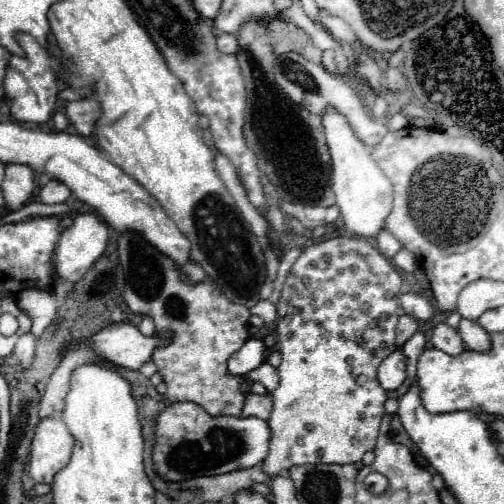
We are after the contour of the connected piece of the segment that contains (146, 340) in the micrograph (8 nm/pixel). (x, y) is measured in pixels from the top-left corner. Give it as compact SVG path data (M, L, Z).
M118 322L102 328L92 336L92 344L98 356L110 360L116 366L138 370L142 364L152 360L152 352L170 342L170 332L156 332L144 336L138 326L128 322Z

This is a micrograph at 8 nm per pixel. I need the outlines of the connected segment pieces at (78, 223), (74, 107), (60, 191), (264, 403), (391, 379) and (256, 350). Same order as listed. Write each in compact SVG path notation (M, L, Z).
M80 214L74 218L74 224L62 232L58 246L56 246L56 272L60 278L76 284L86 270L102 256L108 244L108 226L98 214Z
M94 98L68 102L66 104L66 116L74 124L78 134L92 138L92 126L100 118L100 102L96 102Z
M50 180L50 182L38 192L36 200L42 202L42 204L62 204L62 202L68 200L68 196L70 196L68 186L64 186L64 184L58 182L58 180Z
M248 394L246 396L242 416L256 416L256 418L268 420L270 418L270 412L272 412L272 398L270 398L270 394L266 394L266 396Z
M396 350L392 352L378 368L378 382L384 390L398 390L406 378L406 362L408 358Z
M250 338L238 352L232 354L228 360L228 370L230 374L248 374L250 370L258 368L264 362L266 354L266 344L262 338Z

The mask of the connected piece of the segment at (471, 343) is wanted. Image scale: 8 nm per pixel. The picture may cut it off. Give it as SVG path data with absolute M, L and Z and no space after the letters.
M462 318L458 332L460 332L464 344L466 344L470 350L476 350L476 352L488 352L488 350L492 348L488 332L486 332L478 322L464 320L464 318Z

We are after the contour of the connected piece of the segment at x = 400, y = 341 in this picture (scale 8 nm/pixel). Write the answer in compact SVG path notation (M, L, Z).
M408 314L400 316L398 328L396 328L396 346L402 348L406 344L406 340L410 340L410 336L416 332L416 328L418 328L418 320L416 318L412 318Z

